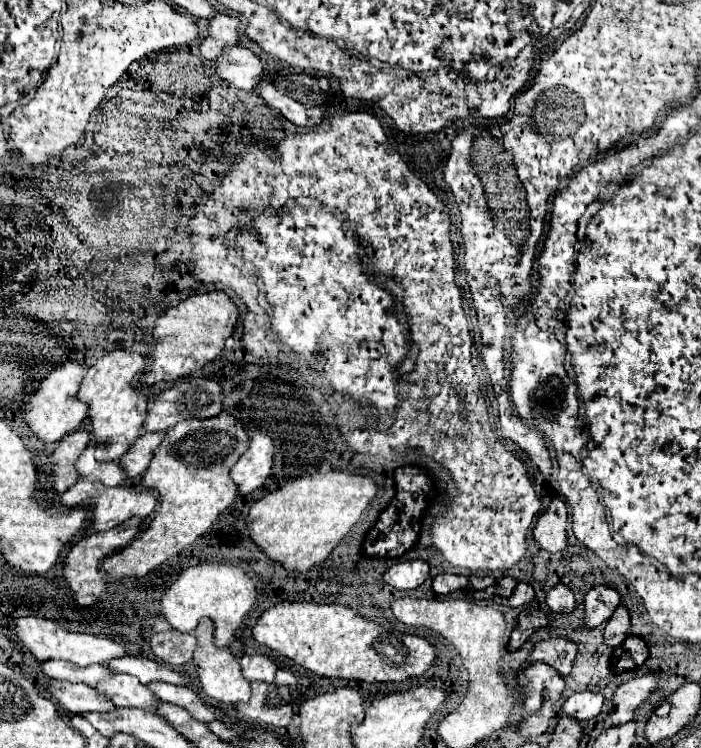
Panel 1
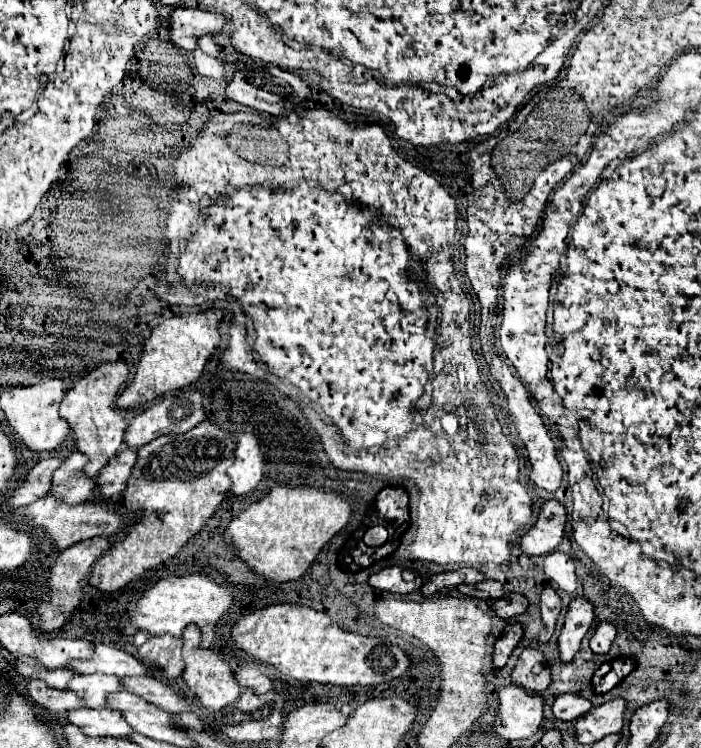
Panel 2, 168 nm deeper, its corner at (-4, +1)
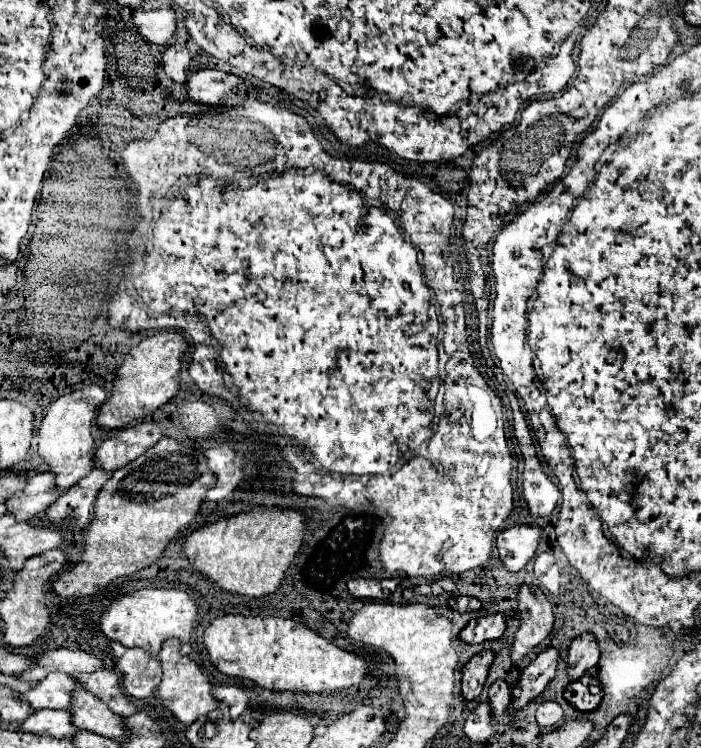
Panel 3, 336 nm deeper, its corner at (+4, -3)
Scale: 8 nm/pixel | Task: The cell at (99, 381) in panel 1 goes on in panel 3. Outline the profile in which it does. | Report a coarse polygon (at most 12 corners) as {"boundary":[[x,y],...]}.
{"boundary":[[106,388],[52,402],[38,454],[68,490],[96,466],[94,420]]}

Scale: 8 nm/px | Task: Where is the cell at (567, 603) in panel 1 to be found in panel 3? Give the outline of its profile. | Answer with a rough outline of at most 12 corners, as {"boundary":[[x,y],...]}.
{"boundary":[[524,584],[518,592],[520,628],[512,660],[546,640],[554,614],[544,592]]}

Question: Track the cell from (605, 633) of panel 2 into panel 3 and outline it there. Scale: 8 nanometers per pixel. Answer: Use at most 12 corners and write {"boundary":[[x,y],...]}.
{"boundary":[[580,634],[568,652],[568,678],[578,680],[598,664],[594,634]]}

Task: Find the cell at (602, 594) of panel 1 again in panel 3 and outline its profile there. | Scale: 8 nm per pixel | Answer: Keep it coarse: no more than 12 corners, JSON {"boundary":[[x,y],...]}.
{"boundary":[[546,648],[524,668],[508,714],[542,694],[556,676],[558,648]]}

